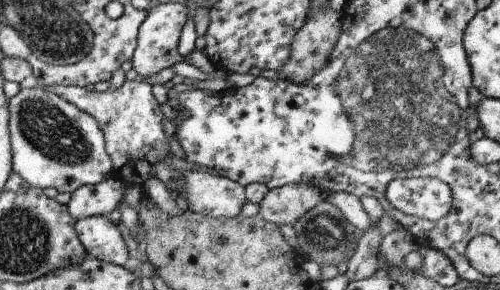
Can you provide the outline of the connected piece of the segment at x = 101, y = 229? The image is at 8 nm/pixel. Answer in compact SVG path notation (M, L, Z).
M104 215L75 220L74 229L86 254L115 266L127 261L128 250L117 224Z

